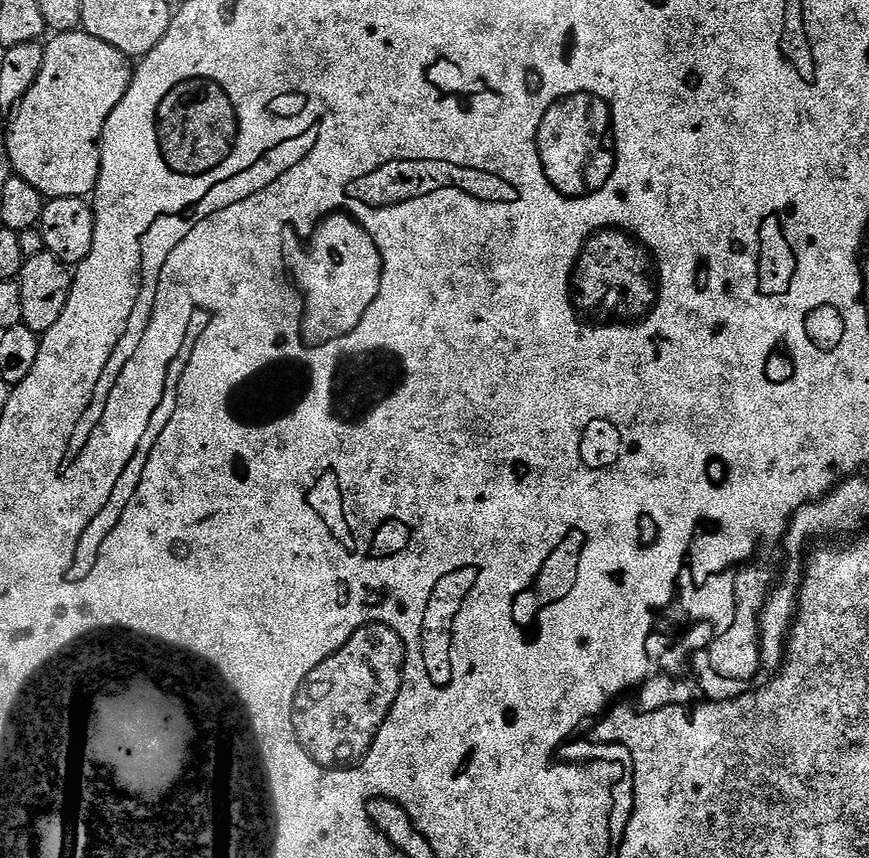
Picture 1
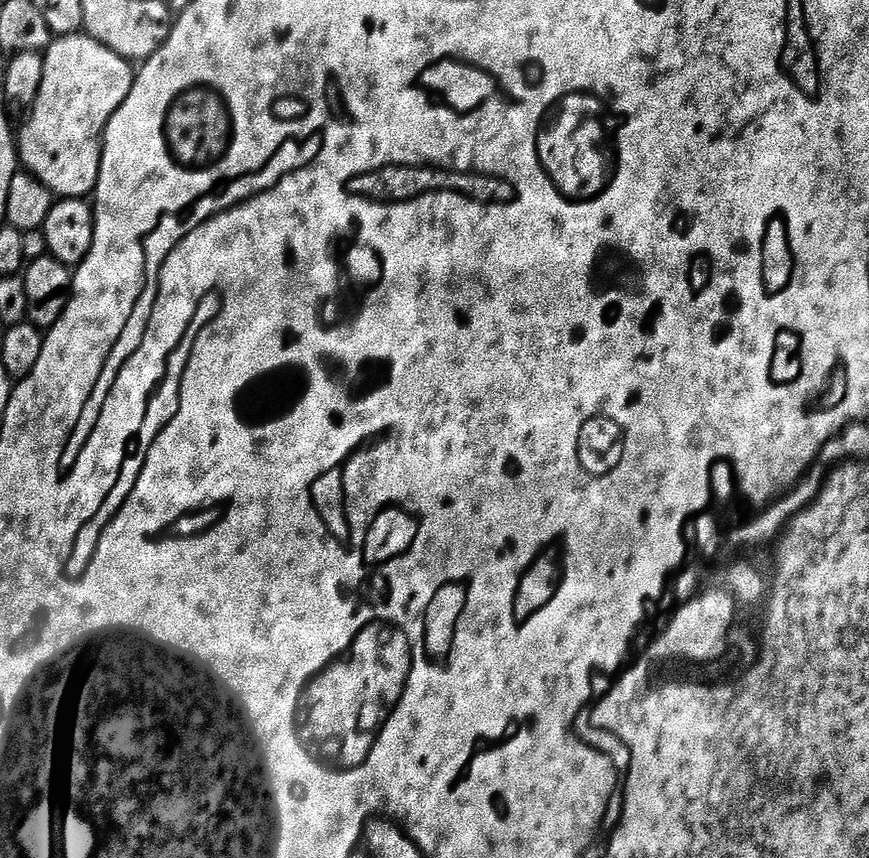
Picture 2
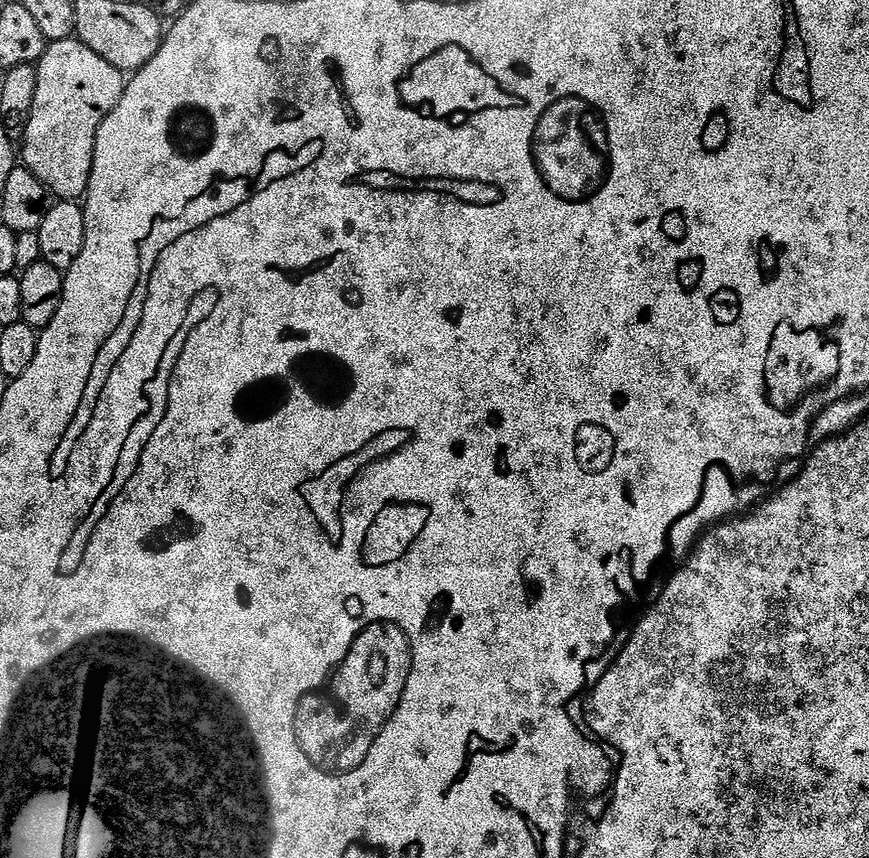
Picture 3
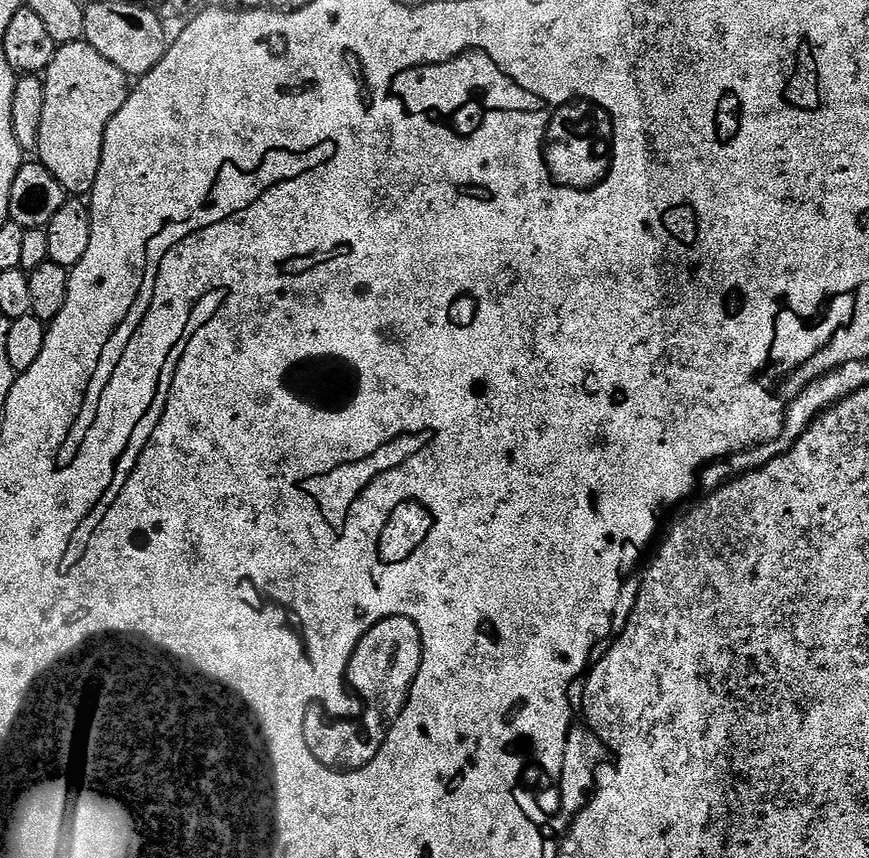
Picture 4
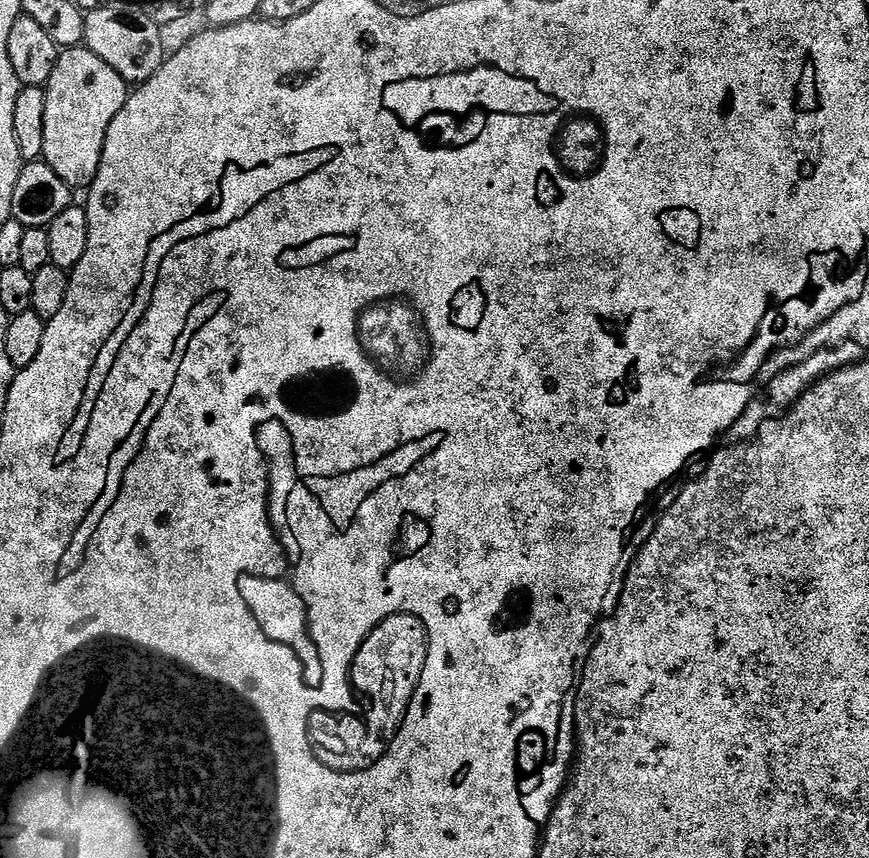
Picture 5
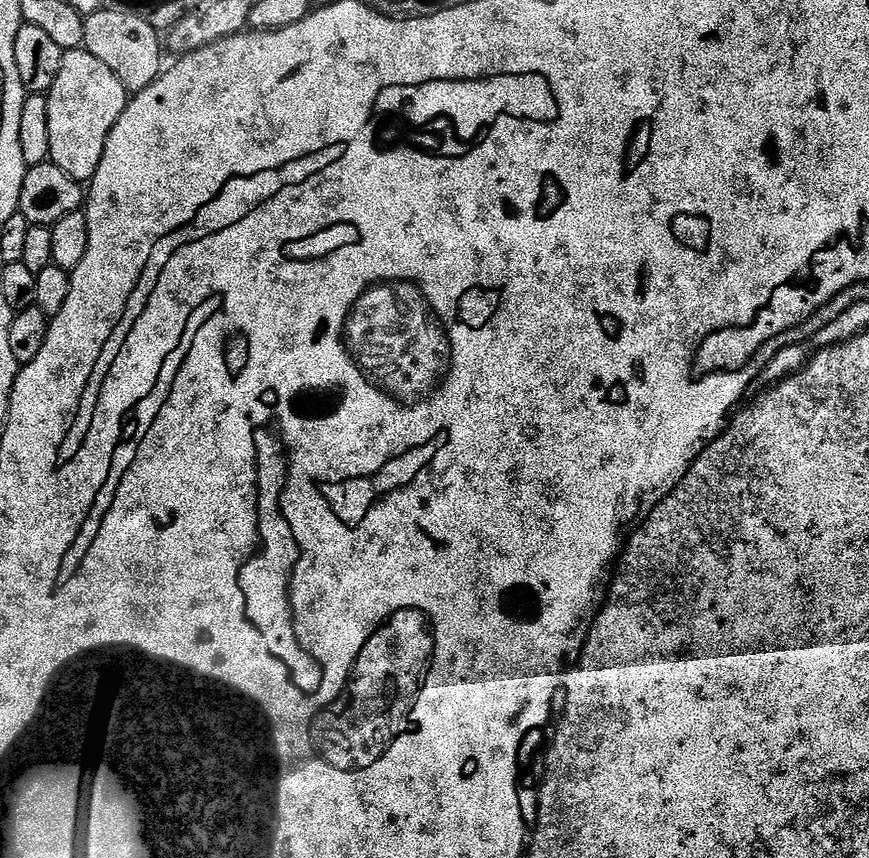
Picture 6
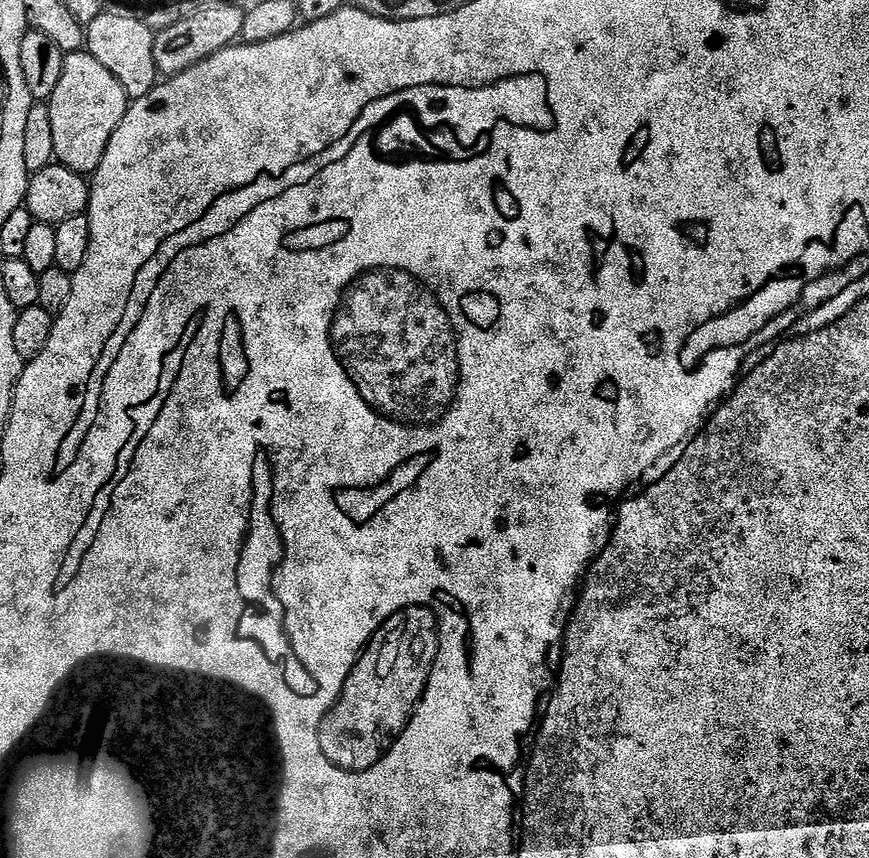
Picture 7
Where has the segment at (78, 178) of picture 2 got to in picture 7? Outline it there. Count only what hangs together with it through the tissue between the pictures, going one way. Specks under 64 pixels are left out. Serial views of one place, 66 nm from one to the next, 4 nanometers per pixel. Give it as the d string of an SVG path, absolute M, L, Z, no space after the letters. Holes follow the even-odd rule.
M87 50L65 55L62 79L52 97L46 101L50 110L50 122L54 126L55 159L70 170L91 174L98 170L102 154L110 142L110 134L118 130L118 122L126 114L130 103L126 90Z

